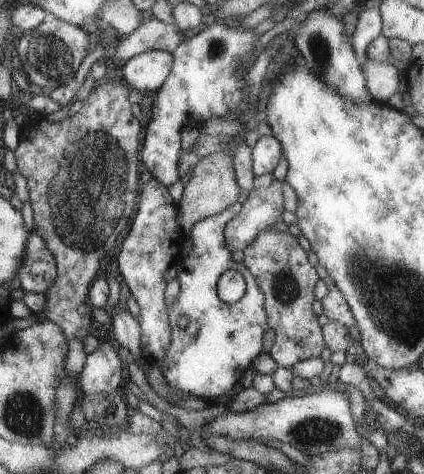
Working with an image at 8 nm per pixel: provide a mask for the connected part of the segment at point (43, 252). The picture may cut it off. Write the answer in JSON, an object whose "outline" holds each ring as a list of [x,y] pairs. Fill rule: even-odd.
{"outline":[[[36,232],[30,234],[26,244],[26,258],[18,270],[19,282],[24,292],[44,293],[56,282],[58,267],[44,238]]]}

